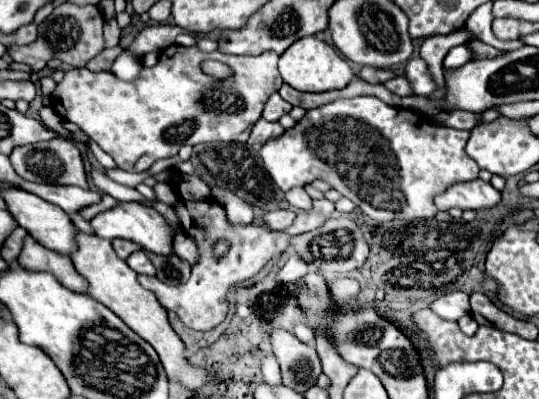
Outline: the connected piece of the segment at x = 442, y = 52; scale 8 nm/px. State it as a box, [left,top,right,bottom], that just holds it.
[421,31,475,89]

